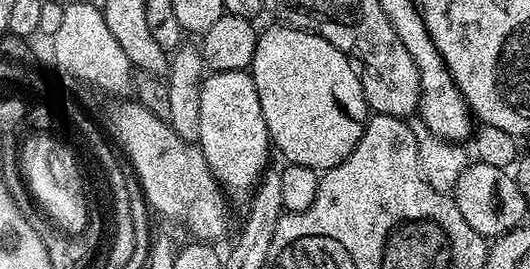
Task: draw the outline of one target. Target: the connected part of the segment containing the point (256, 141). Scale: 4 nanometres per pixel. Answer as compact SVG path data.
M218 70L205 77L200 84L198 124L198 145L216 181L229 195L251 195L269 165L270 139L256 85L248 70Z

